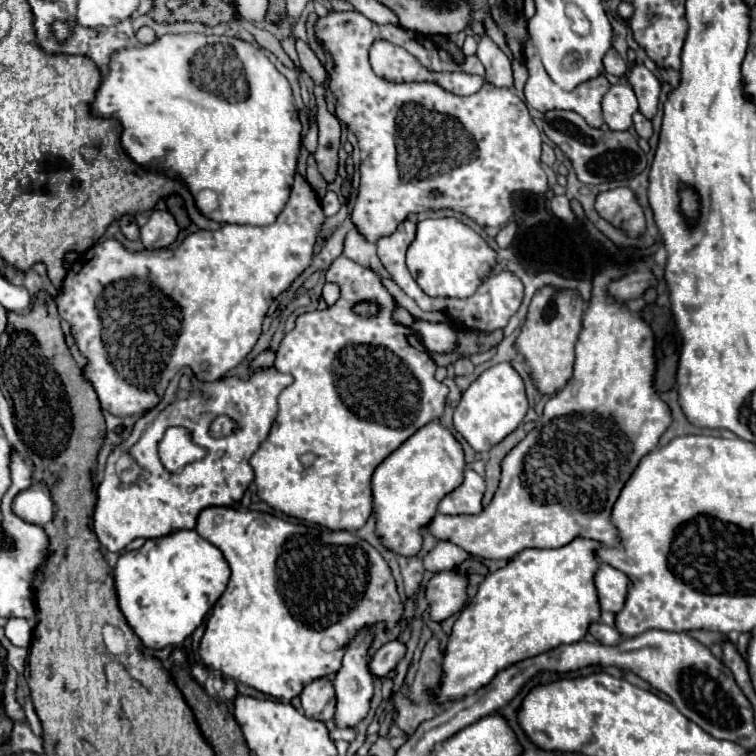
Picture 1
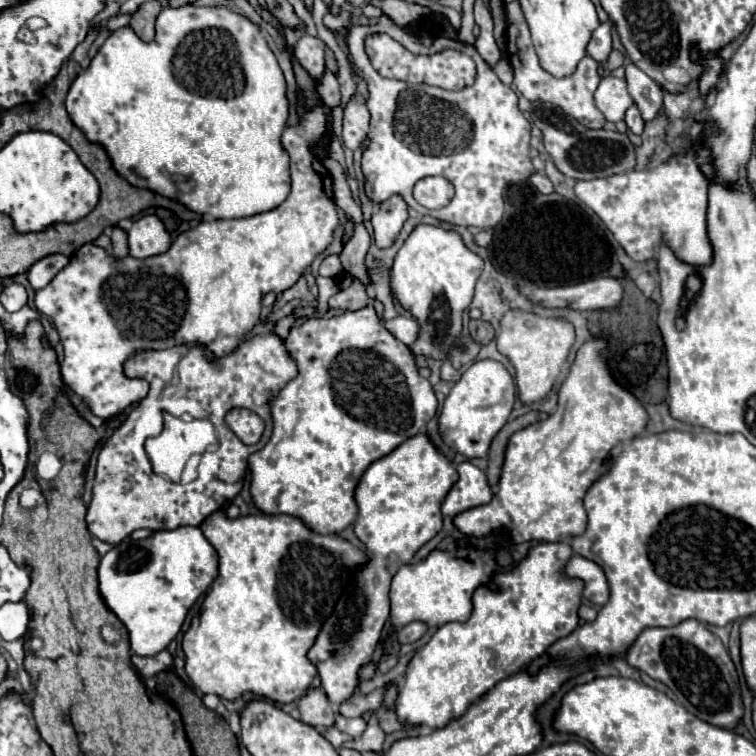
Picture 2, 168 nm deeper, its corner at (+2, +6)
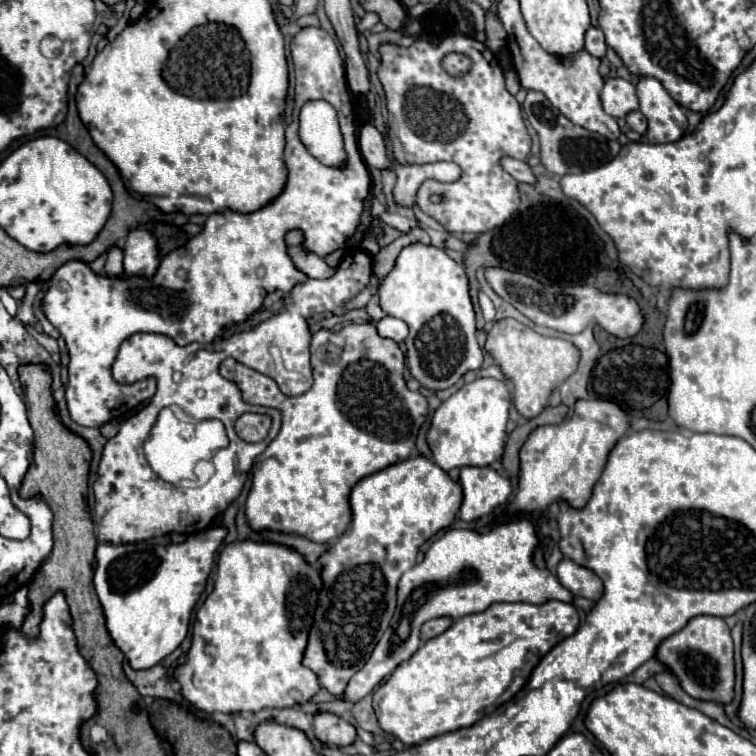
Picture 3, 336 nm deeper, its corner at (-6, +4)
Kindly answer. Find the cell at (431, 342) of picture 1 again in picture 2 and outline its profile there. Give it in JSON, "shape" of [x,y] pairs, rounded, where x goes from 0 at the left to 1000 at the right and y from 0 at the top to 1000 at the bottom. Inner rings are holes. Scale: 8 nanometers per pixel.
{"shape":[[[526,418],[521,423],[511,423],[508,431],[534,455],[545,455],[550,452],[550,444],[556,442],[556,431],[550,429],[548,421],[537,421],[537,418]]]}

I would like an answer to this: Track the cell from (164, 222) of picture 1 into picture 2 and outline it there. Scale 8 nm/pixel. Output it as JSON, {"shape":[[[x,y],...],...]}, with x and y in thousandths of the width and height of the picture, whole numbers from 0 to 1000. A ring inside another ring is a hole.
{"shape":[[[206,283],[188,286],[169,304],[169,325],[177,341],[217,336],[225,328],[225,310]]]}

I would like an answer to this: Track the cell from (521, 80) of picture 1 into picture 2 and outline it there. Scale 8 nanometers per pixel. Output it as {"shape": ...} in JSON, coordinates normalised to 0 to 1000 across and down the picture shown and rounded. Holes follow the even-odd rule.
{"shape":[[[667,77],[667,79],[661,79],[656,87],[653,87],[653,95],[659,98],[659,103],[667,108],[667,111],[677,111],[677,106],[680,106],[680,101],[677,101],[677,87],[672,85],[672,79]]]}

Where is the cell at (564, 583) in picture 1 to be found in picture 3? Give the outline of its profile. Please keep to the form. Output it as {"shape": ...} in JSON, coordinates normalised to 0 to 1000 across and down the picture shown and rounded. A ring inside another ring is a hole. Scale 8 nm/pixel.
{"shape":[[[728,794],[717,802],[706,799],[659,799],[653,796],[640,810],[619,812],[603,820],[587,839],[561,849],[540,873],[529,876],[519,894],[495,915],[492,931],[500,958],[508,968],[534,981],[537,987],[550,987],[558,979],[601,968],[608,963],[622,963],[635,950],[680,923],[698,902],[704,886],[717,873],[728,857],[733,857],[746,844],[757,841],[767,825],[765,810],[757,799]]]}

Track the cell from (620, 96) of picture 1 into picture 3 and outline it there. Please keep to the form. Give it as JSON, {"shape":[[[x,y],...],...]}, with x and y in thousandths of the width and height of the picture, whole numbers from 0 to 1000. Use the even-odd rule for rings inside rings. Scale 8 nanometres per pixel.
{"shape":[[[807,103],[799,108],[794,122],[799,146],[812,156],[825,156],[831,148],[844,143],[844,127],[839,111],[823,103]]]}

